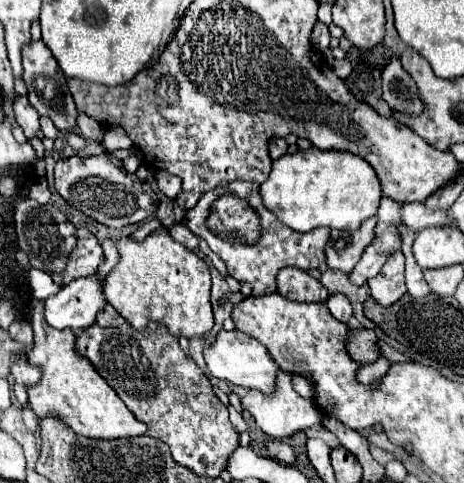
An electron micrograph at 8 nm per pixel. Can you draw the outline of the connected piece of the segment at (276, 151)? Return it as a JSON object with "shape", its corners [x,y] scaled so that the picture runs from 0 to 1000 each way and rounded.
{"shape":[[[603,284],[582,288],[582,325],[586,325],[586,329],[608,325],[616,313],[621,313],[621,296],[616,296],[612,288],[603,288]]]}

